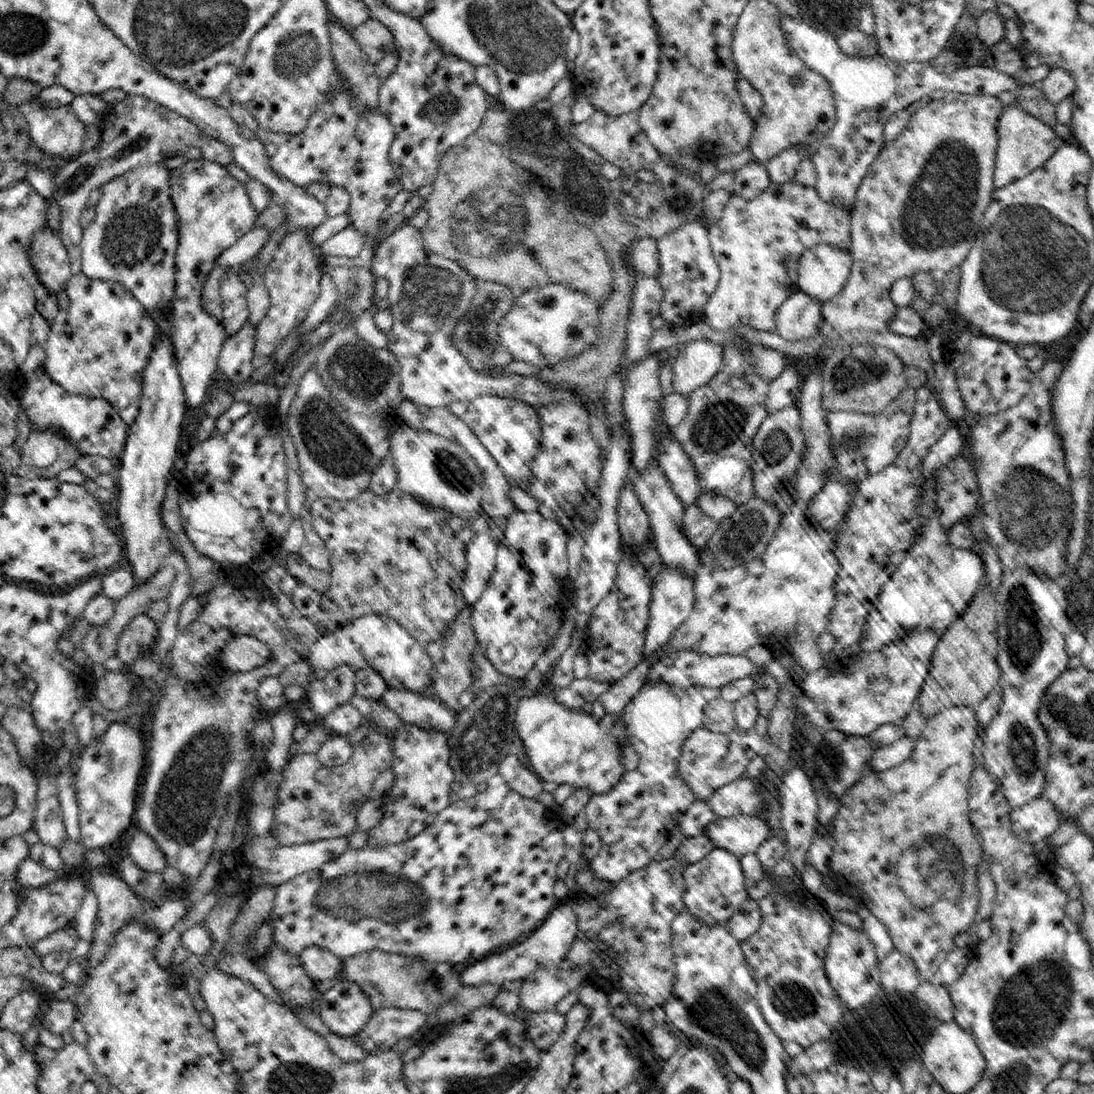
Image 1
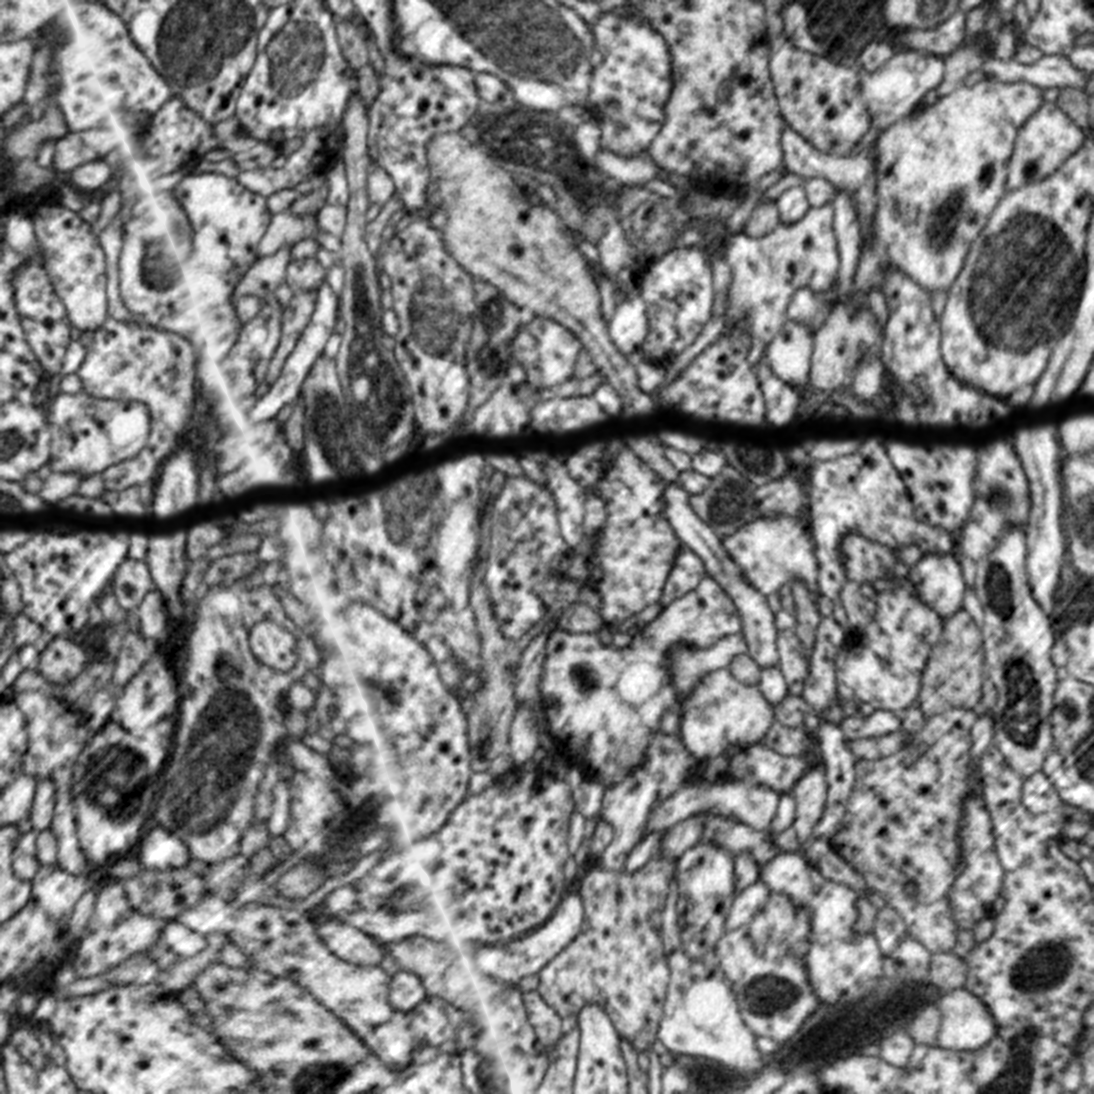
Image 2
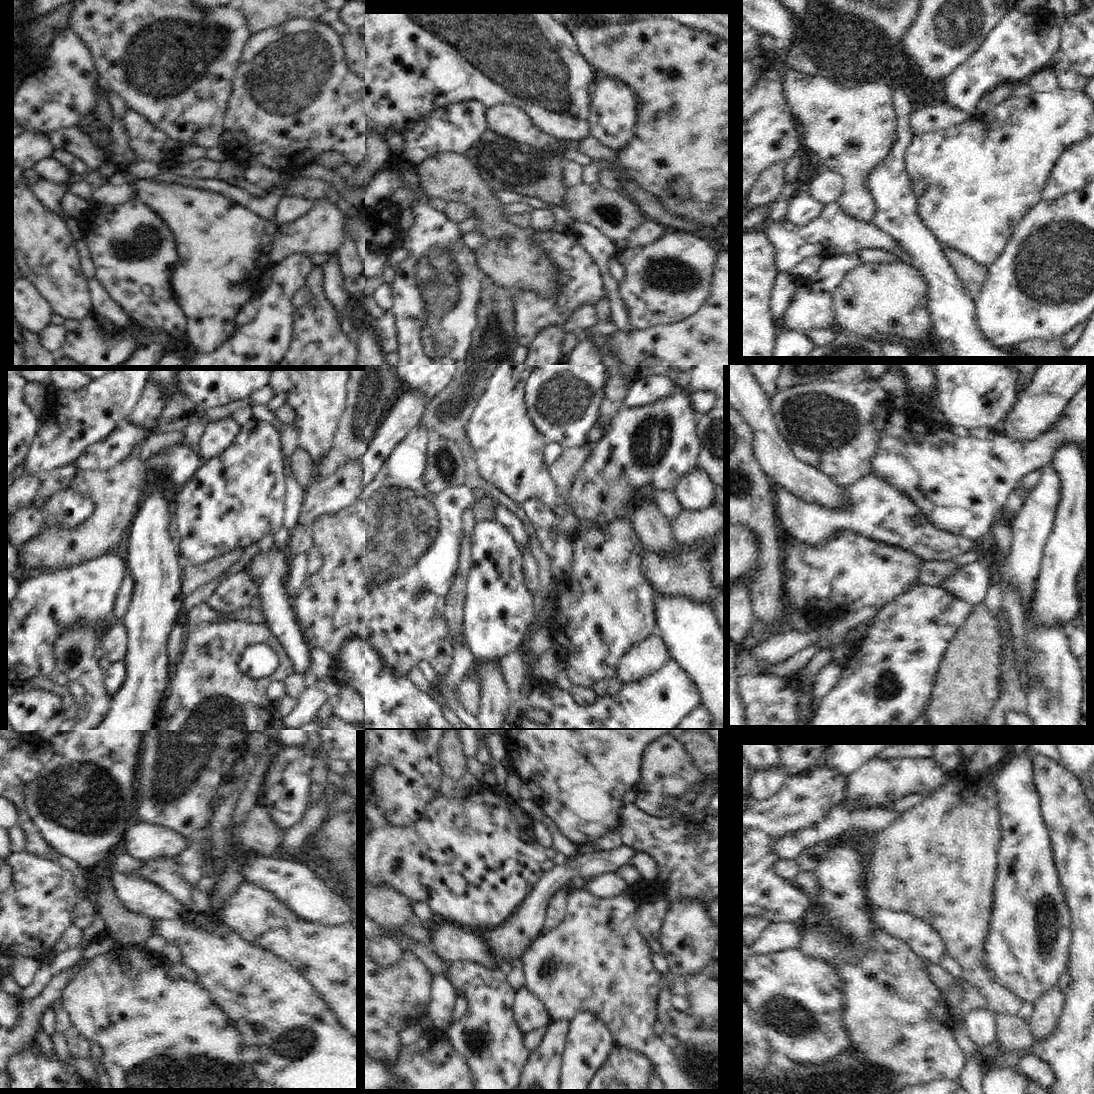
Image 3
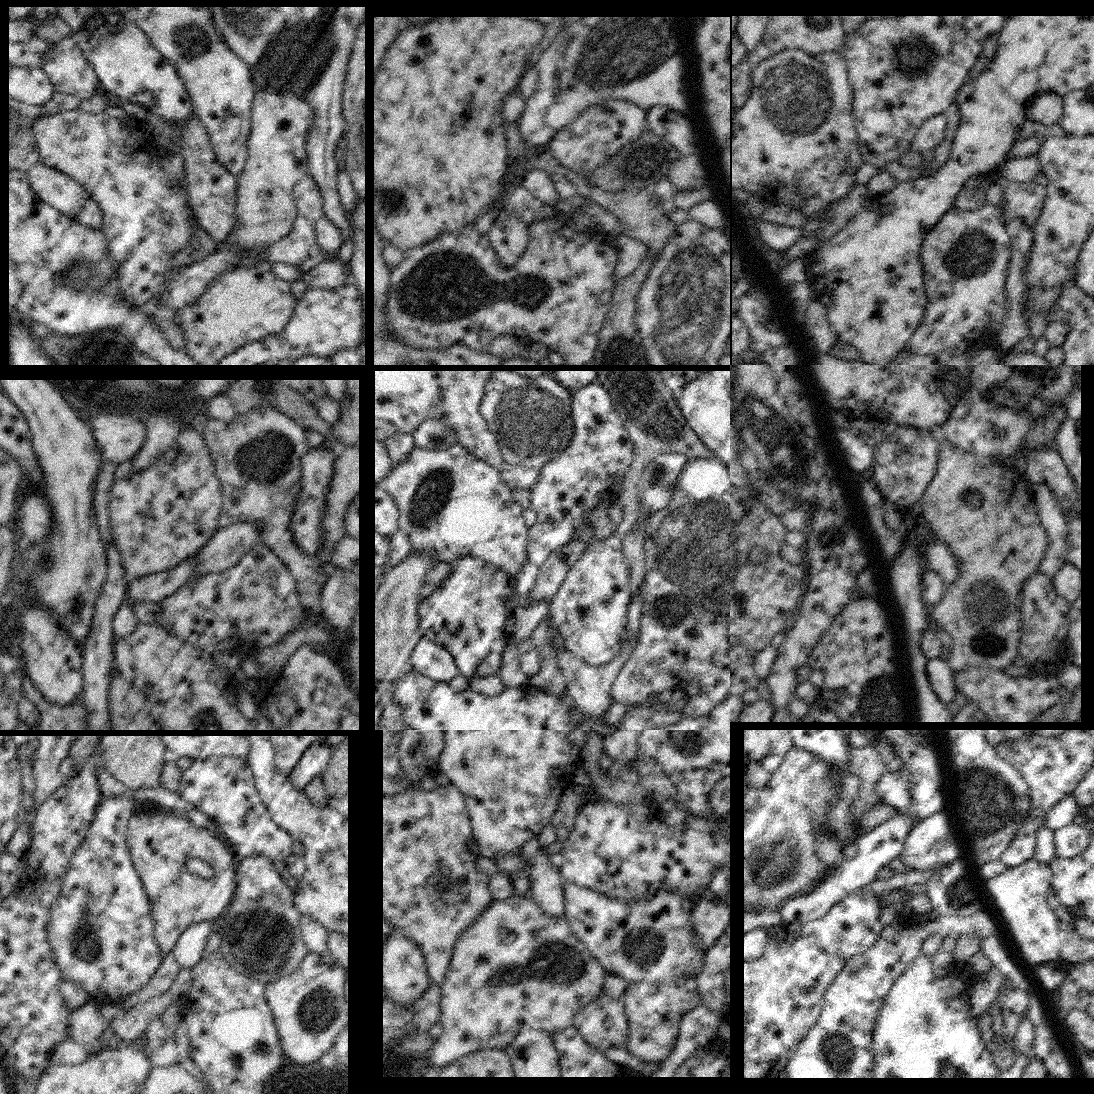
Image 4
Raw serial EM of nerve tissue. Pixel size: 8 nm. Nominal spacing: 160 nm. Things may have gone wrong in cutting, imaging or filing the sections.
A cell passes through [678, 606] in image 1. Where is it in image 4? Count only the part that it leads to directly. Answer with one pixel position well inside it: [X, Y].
[430, 660]

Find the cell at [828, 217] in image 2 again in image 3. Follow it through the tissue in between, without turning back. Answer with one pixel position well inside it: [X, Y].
[833, 235]

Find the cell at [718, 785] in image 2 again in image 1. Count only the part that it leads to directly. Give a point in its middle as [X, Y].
[739, 835]

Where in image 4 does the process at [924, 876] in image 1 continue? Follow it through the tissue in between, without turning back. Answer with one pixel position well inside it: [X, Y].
[159, 843]

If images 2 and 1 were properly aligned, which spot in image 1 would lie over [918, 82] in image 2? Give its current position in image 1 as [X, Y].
[899, 85]

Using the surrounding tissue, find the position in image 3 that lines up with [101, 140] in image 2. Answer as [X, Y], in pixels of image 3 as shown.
[51, 134]

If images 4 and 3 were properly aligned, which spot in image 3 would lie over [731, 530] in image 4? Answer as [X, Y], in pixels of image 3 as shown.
[364, 538]

